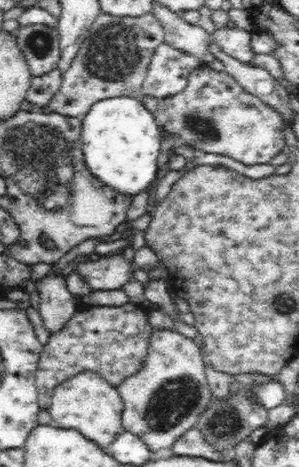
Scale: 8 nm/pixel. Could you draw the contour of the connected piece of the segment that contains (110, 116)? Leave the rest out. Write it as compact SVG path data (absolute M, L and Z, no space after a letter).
M114 96L94 103L82 118L81 150L89 172L97 180L126 197L135 197L152 189L156 181L160 180L158 170L158 156L161 152L161 141L165 137L163 131L155 123L155 115L151 114L141 104L139 97Z

